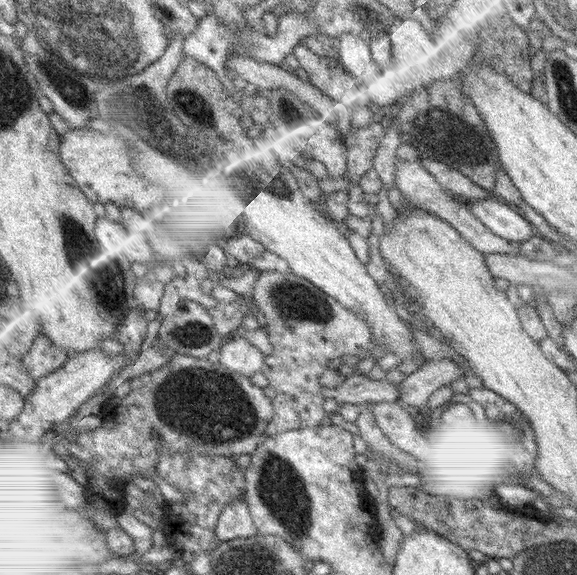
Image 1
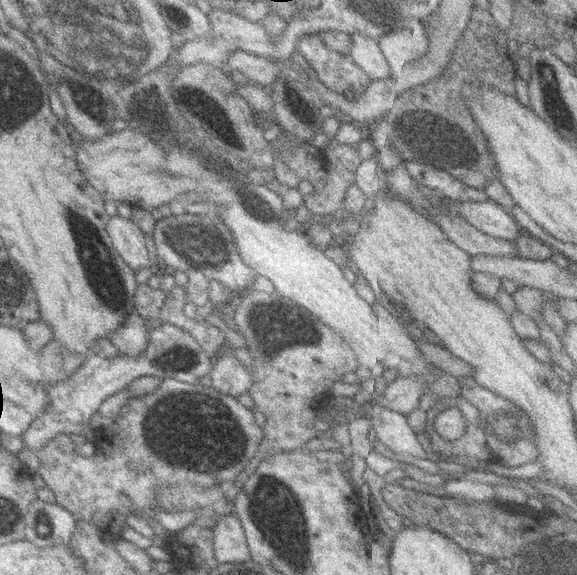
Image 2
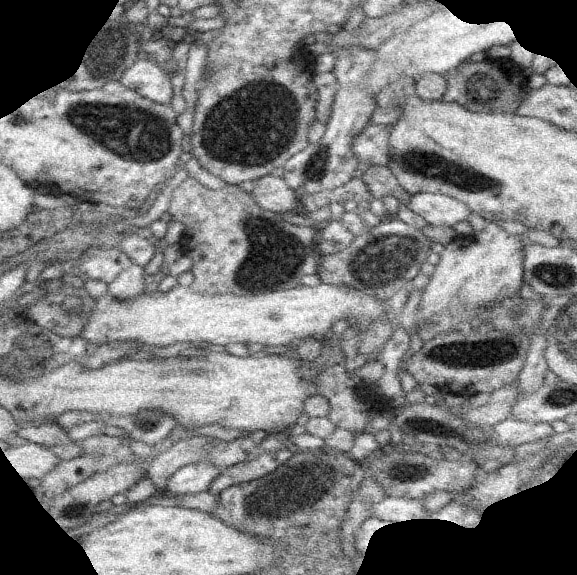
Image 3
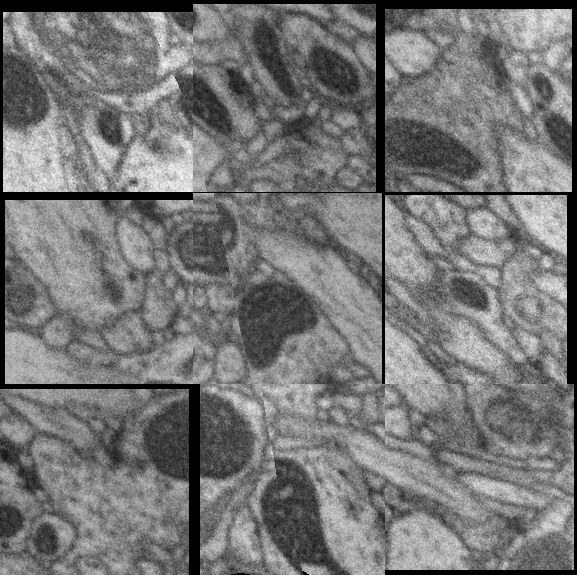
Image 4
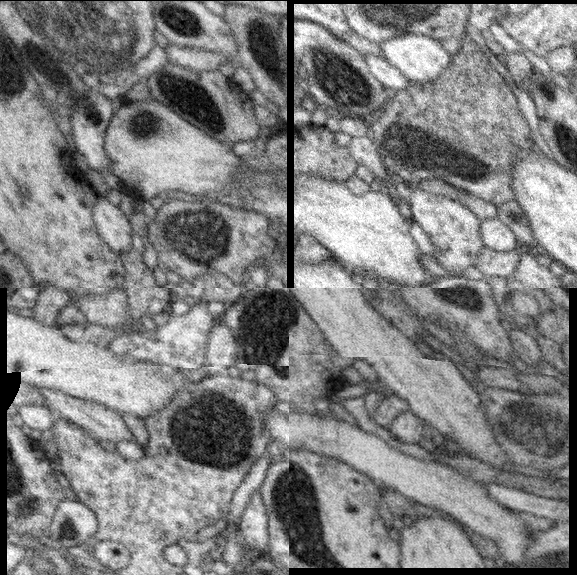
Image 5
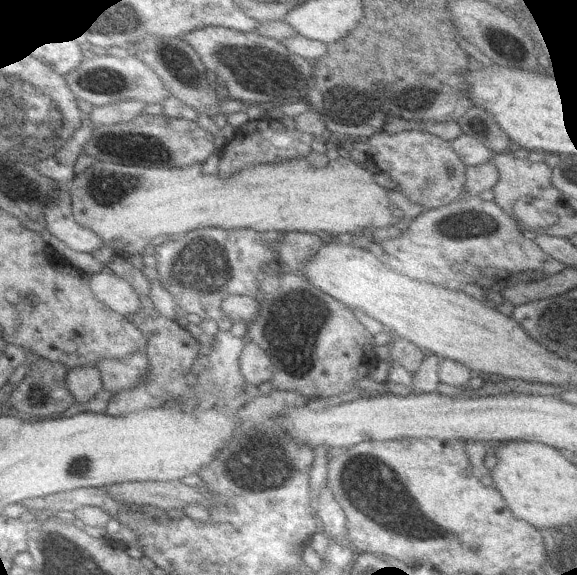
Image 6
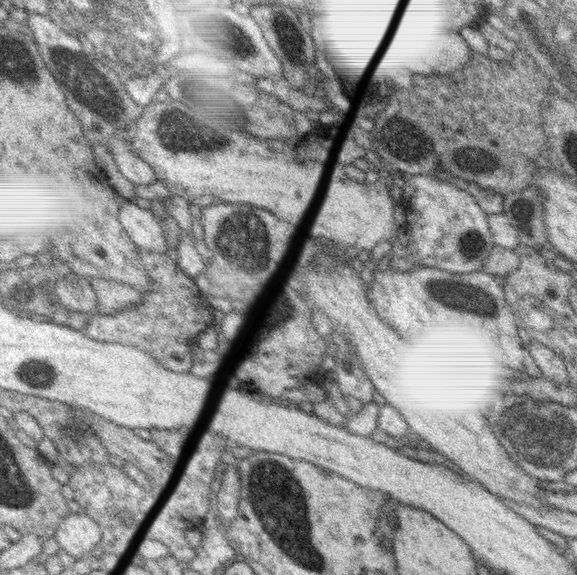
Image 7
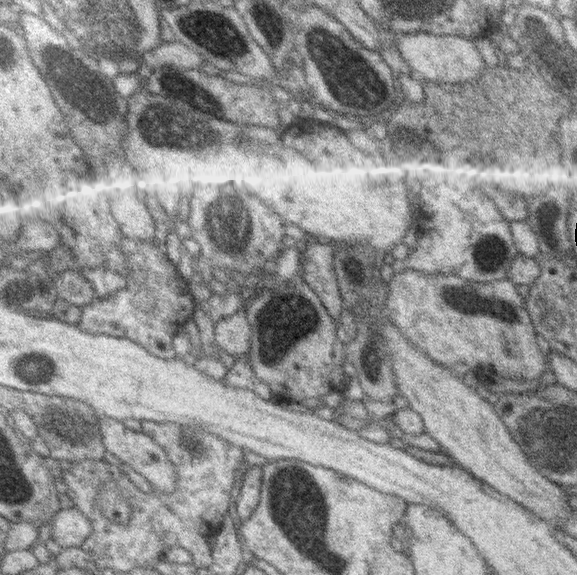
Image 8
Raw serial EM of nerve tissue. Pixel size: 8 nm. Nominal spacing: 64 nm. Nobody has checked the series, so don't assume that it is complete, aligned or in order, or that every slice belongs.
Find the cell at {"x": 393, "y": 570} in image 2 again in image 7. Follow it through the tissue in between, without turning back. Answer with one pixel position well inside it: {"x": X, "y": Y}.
{"x": 436, "y": 567}

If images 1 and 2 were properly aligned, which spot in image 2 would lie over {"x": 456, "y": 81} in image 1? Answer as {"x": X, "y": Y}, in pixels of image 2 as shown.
{"x": 437, "y": 81}

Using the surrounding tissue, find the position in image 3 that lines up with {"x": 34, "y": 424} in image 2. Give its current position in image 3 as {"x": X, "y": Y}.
{"x": 366, "y": 14}

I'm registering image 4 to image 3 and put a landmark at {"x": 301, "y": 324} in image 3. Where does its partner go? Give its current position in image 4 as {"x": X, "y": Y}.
{"x": 301, "y": 246}

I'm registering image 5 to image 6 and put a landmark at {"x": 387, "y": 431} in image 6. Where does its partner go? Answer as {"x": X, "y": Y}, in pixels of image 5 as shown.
{"x": 325, "y": 451}

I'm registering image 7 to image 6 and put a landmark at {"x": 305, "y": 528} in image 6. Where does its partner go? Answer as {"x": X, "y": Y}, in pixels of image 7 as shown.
{"x": 195, "y": 508}

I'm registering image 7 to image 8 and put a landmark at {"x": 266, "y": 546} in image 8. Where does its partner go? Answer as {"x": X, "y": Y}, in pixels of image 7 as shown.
{"x": 252, "y": 542}

